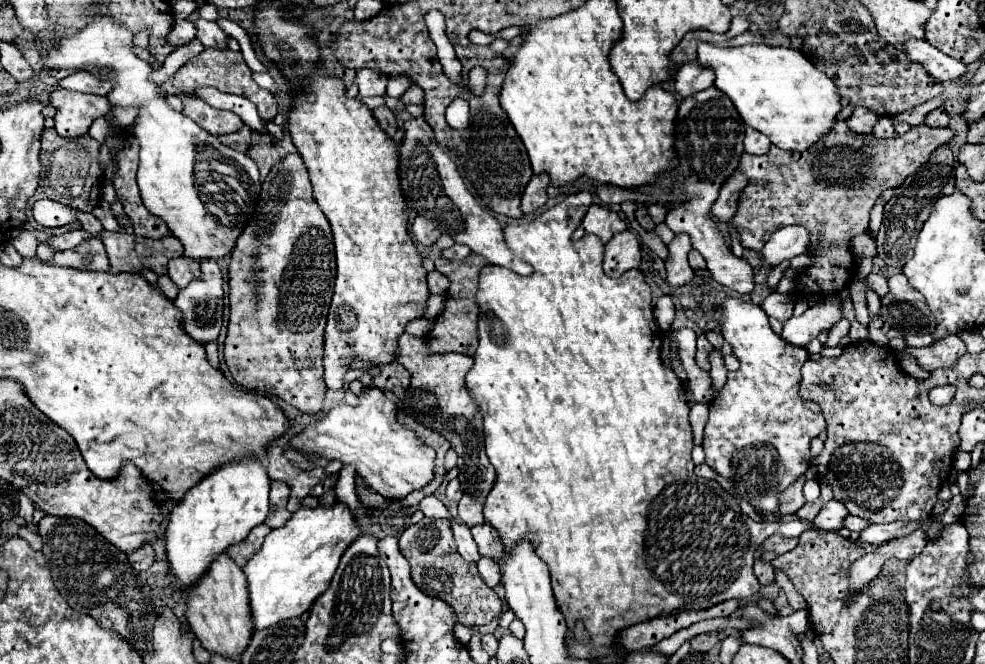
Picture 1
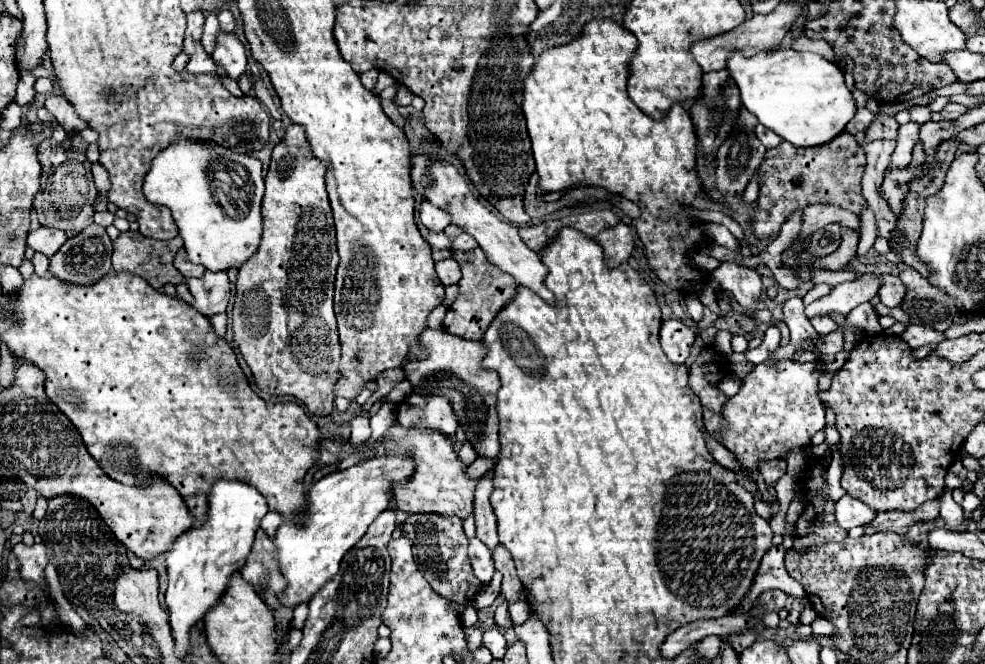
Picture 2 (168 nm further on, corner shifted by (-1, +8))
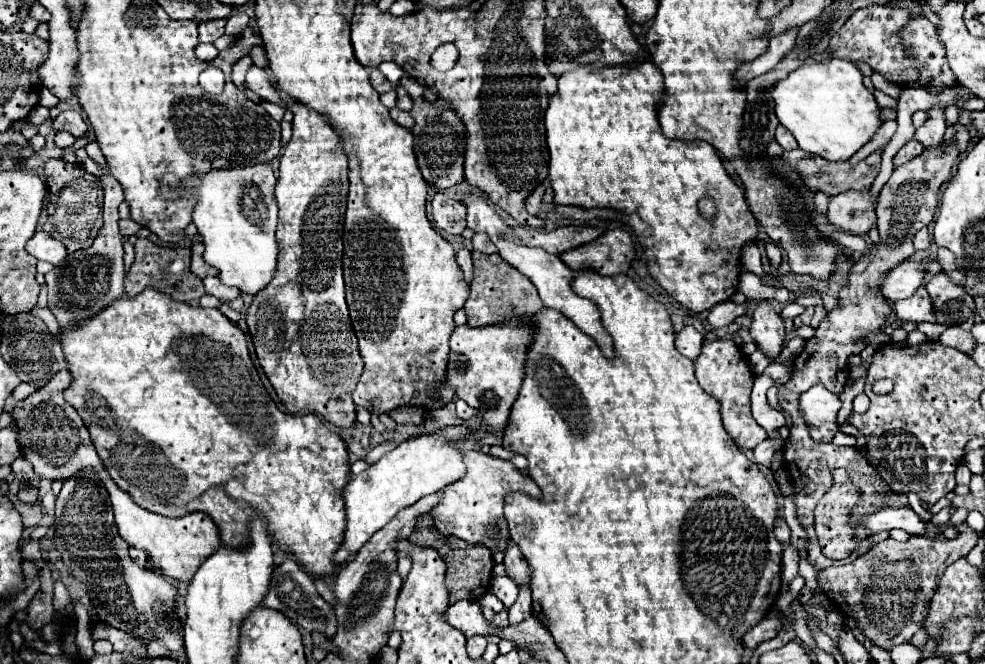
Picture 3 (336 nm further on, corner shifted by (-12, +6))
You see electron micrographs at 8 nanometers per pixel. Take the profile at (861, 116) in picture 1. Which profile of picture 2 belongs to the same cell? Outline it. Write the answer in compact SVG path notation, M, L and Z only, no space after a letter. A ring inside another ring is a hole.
M879 110L875 112L871 126L865 130L865 142L877 140L877 138L897 138L897 128L899 128L897 120Z

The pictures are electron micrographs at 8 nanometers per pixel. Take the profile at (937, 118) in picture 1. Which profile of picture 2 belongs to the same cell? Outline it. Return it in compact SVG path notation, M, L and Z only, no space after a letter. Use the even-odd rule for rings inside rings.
M949 102L949 104L941 110L941 116L943 116L945 120L957 120L965 110L967 110L965 106L961 106L961 104L951 104L951 102Z

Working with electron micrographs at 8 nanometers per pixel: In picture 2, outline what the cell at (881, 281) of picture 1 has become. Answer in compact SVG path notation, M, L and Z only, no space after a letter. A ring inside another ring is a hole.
M879 274L881 280L881 288L879 288L879 298L885 306L899 306L901 298L905 296L905 286L901 284L901 280L893 274Z

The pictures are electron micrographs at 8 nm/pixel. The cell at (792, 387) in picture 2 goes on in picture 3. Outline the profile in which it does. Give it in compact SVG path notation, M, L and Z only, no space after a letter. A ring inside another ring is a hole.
M812 386L812 390L800 396L800 410L806 420L808 432L818 444L828 444L838 432L838 410L842 402L836 394L824 386Z

